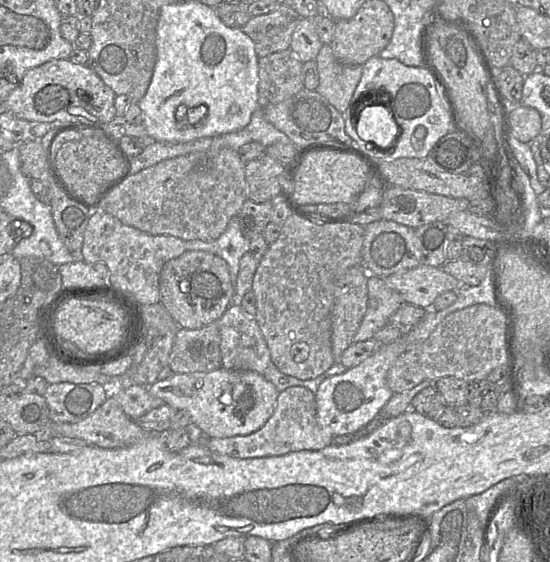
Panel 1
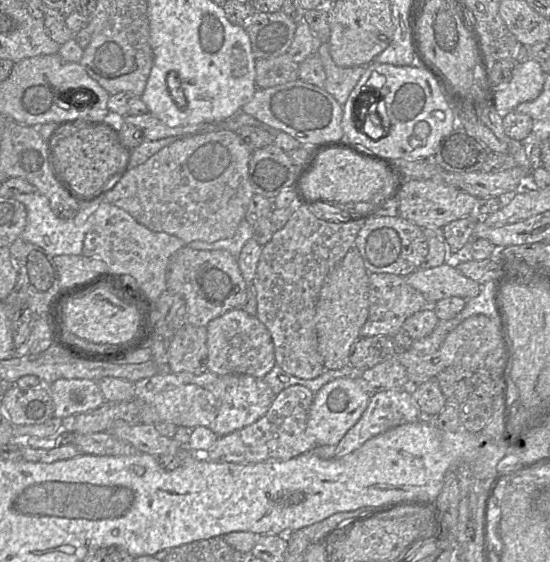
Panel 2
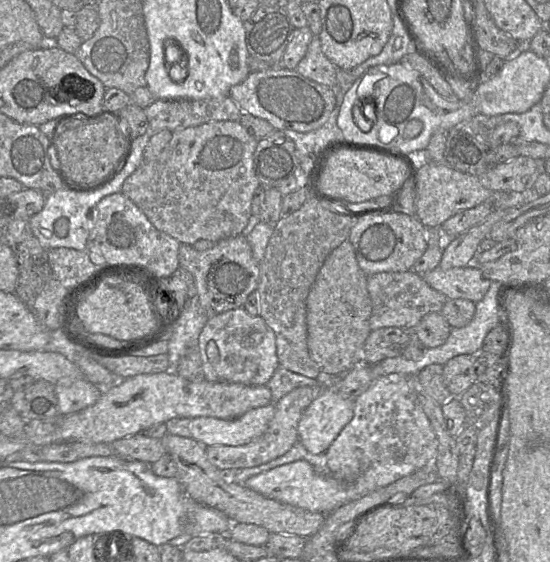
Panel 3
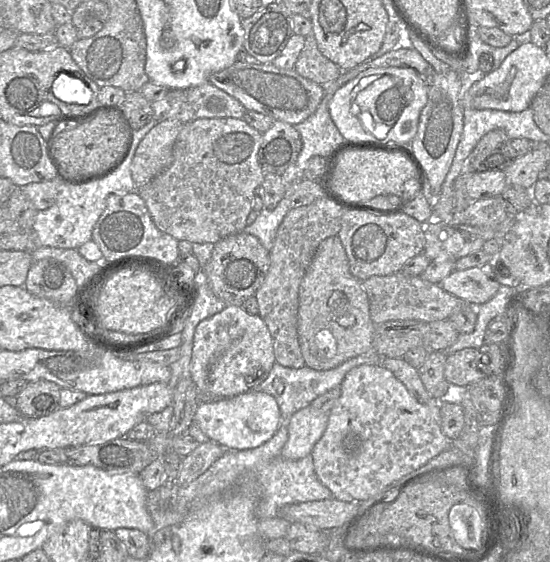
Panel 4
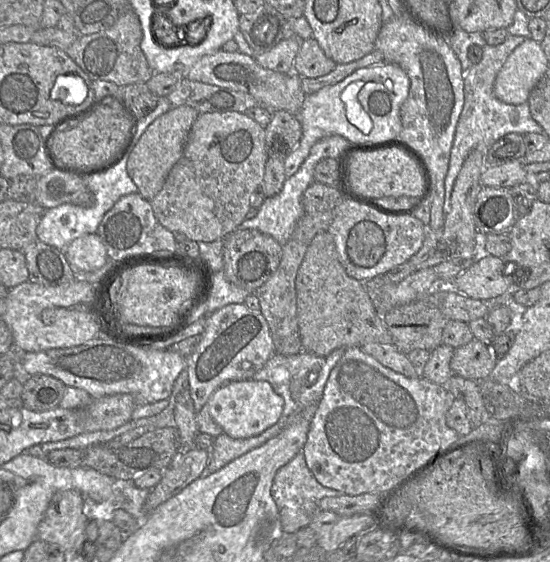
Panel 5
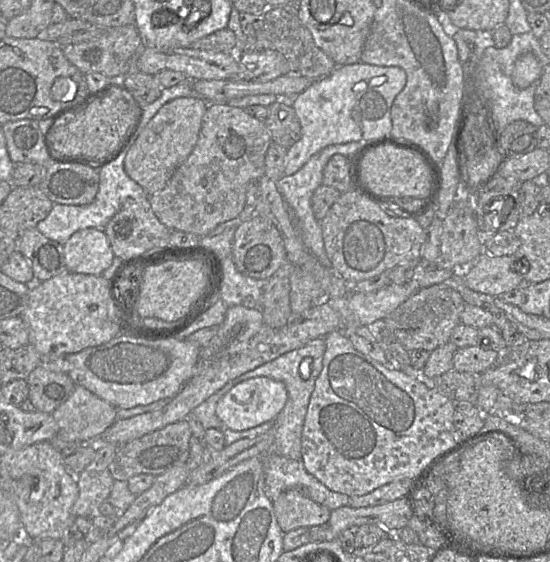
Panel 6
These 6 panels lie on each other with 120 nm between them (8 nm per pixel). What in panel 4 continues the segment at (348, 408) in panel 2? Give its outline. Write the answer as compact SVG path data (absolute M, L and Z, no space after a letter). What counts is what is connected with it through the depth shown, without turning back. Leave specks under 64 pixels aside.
M310 405L297 411L288 425L288 439L281 450L287 460L304 458L322 437L327 427L329 412L321 412Z

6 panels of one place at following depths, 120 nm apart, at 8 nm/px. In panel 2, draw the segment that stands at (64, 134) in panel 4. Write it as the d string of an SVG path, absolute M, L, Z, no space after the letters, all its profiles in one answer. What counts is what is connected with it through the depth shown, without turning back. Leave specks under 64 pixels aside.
M64 126L52 137L53 163L65 184L84 199L92 198L106 179L123 168L126 160L113 132L106 127L76 128Z

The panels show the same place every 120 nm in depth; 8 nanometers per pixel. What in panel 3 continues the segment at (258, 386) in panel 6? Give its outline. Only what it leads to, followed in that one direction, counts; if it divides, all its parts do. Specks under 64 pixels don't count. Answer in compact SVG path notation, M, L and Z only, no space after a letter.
M271 402L266 406L251 409L234 419L192 418L189 423L190 437L205 447L243 445L266 431L274 413L275 404Z

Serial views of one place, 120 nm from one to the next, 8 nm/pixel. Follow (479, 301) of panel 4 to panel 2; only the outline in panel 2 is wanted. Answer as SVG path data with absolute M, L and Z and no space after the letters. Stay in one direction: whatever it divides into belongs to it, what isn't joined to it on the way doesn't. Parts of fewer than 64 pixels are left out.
M449 263L427 270L417 269L404 278L423 295L428 305L449 297L460 297L467 302L480 293L479 283L465 277Z

